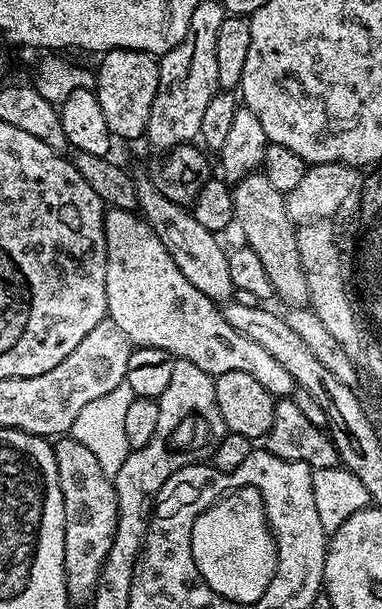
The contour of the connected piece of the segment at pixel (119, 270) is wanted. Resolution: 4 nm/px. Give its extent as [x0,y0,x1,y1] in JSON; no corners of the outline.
[104,208,294,398]

